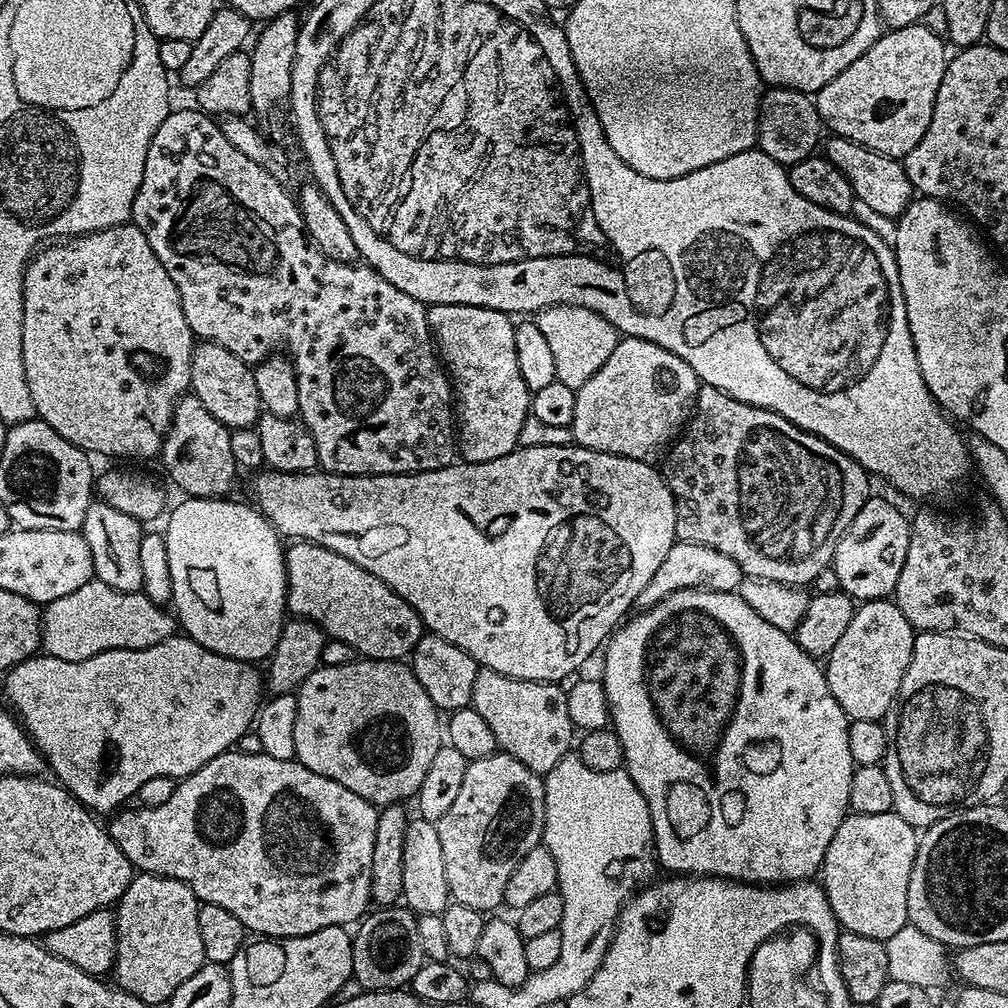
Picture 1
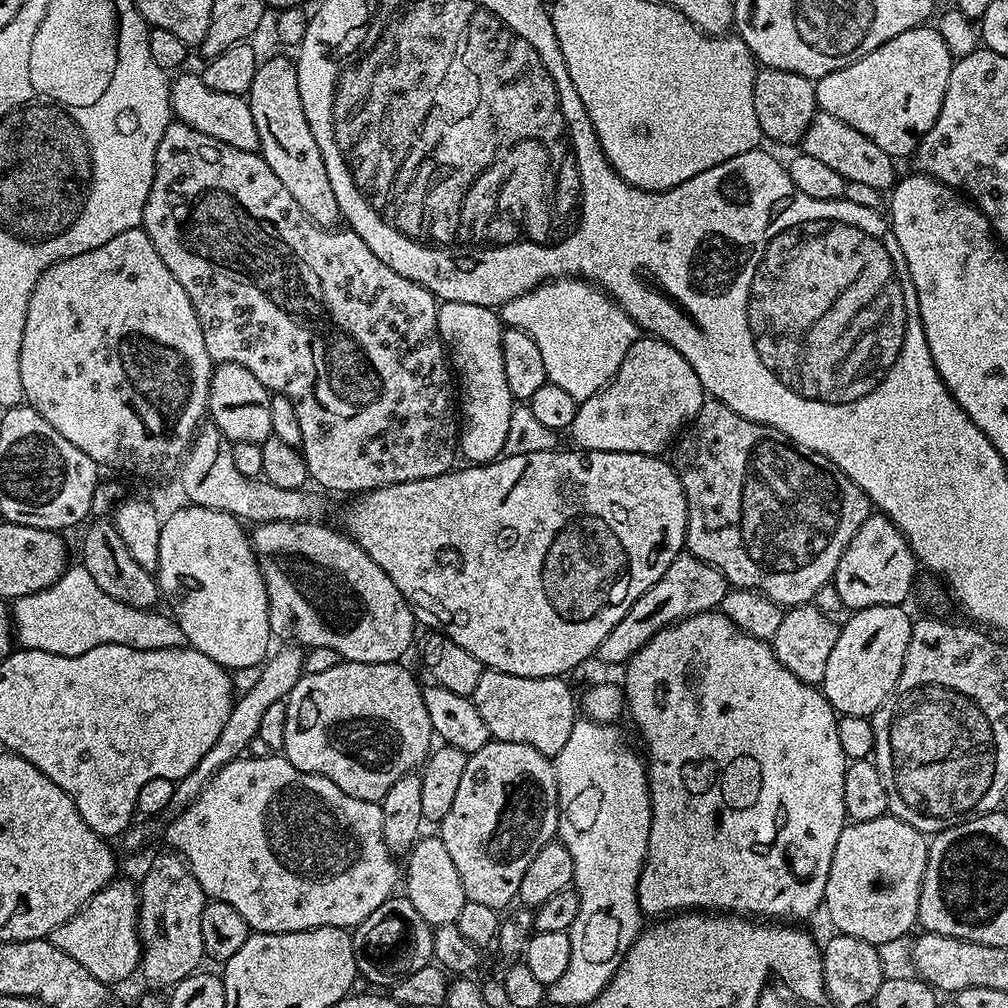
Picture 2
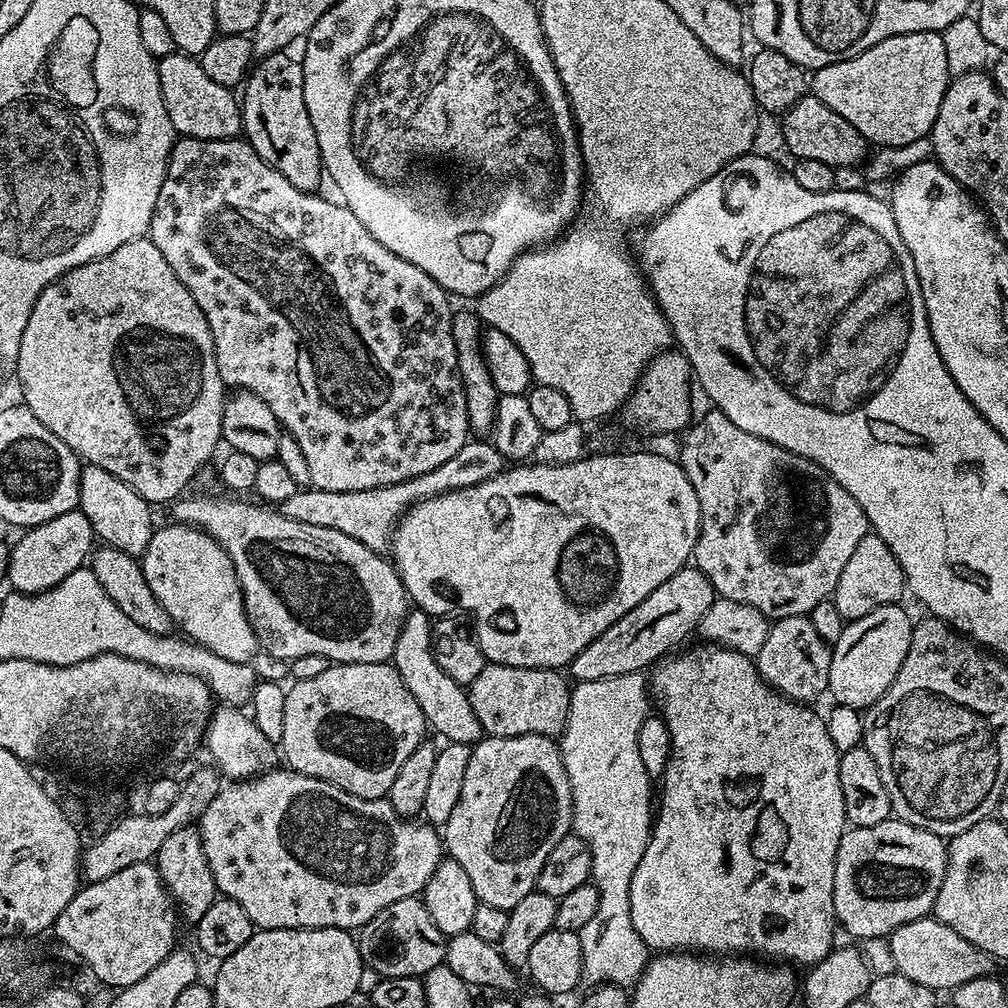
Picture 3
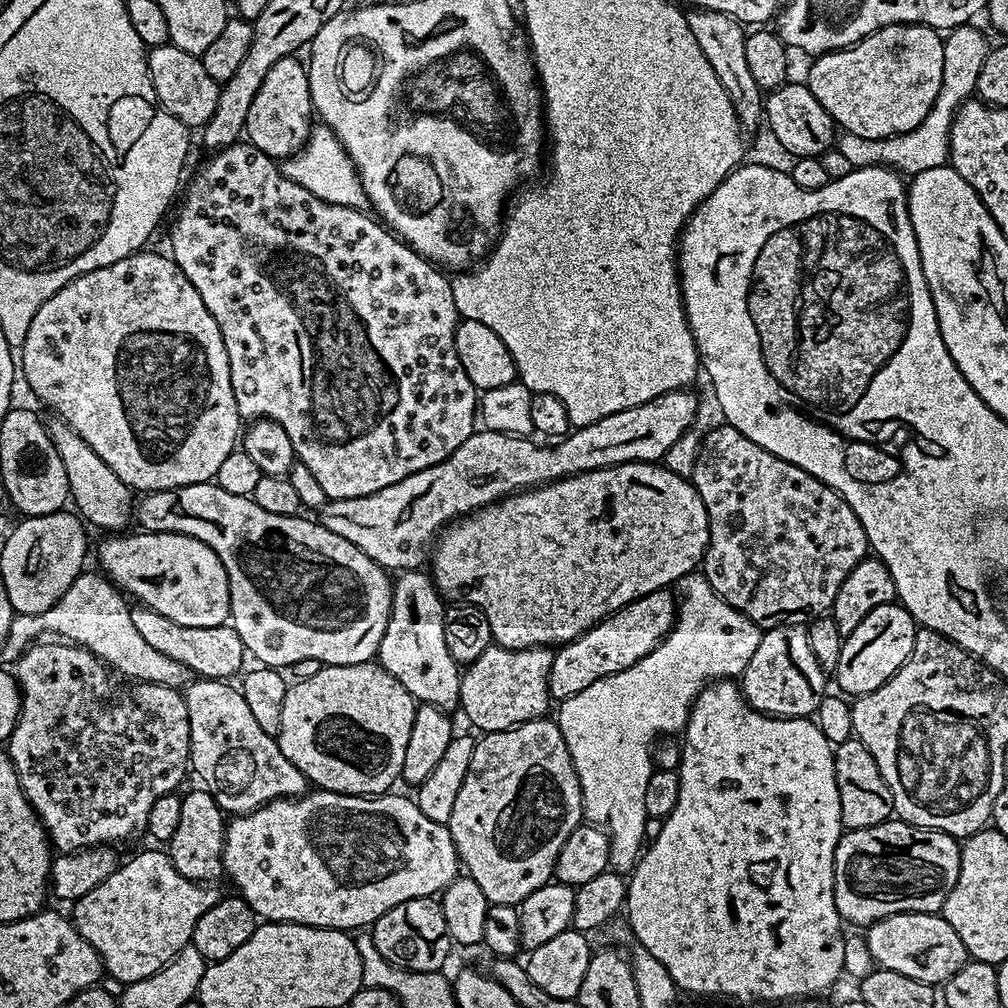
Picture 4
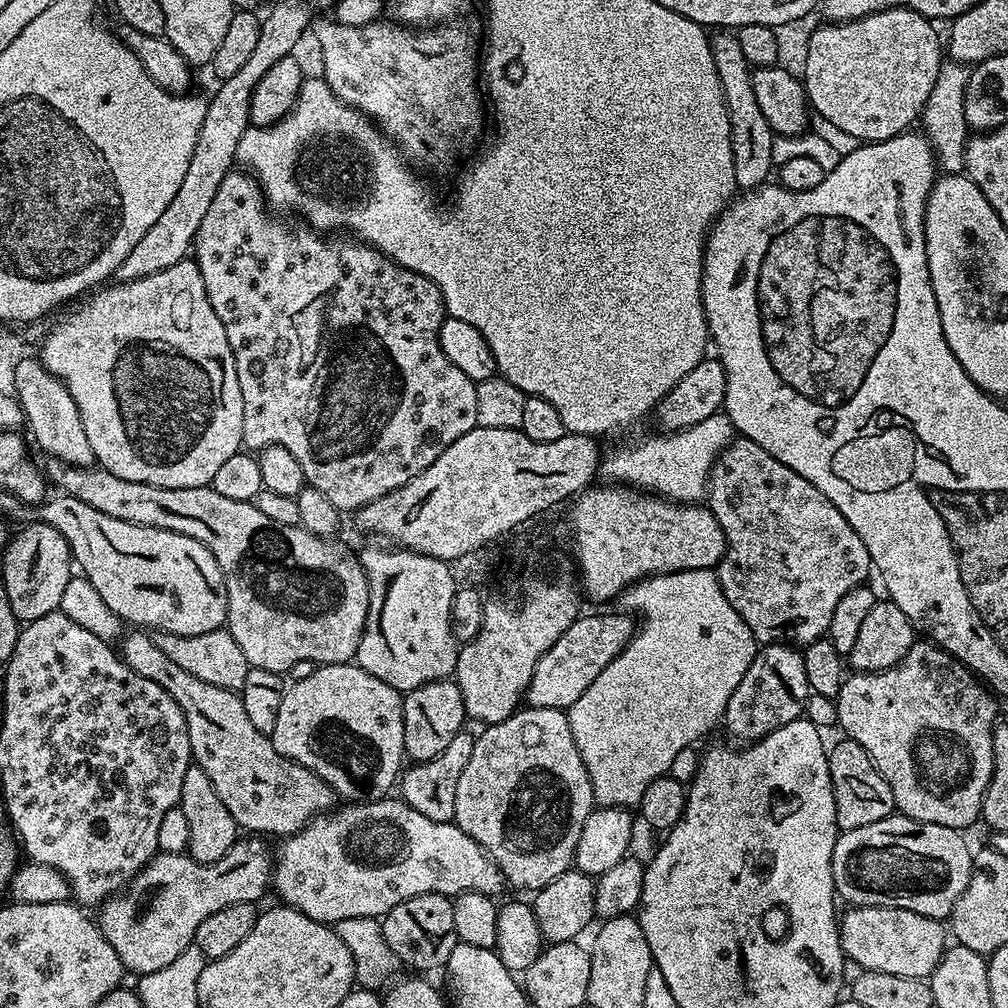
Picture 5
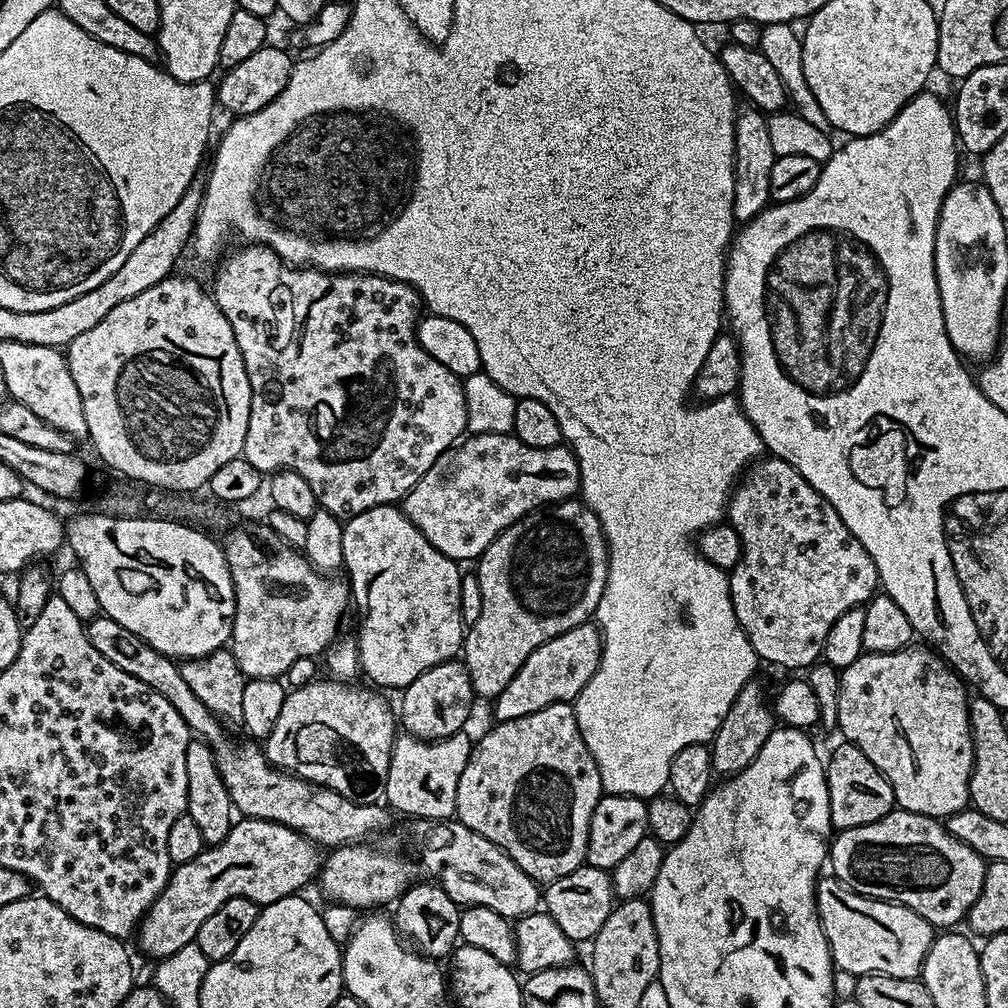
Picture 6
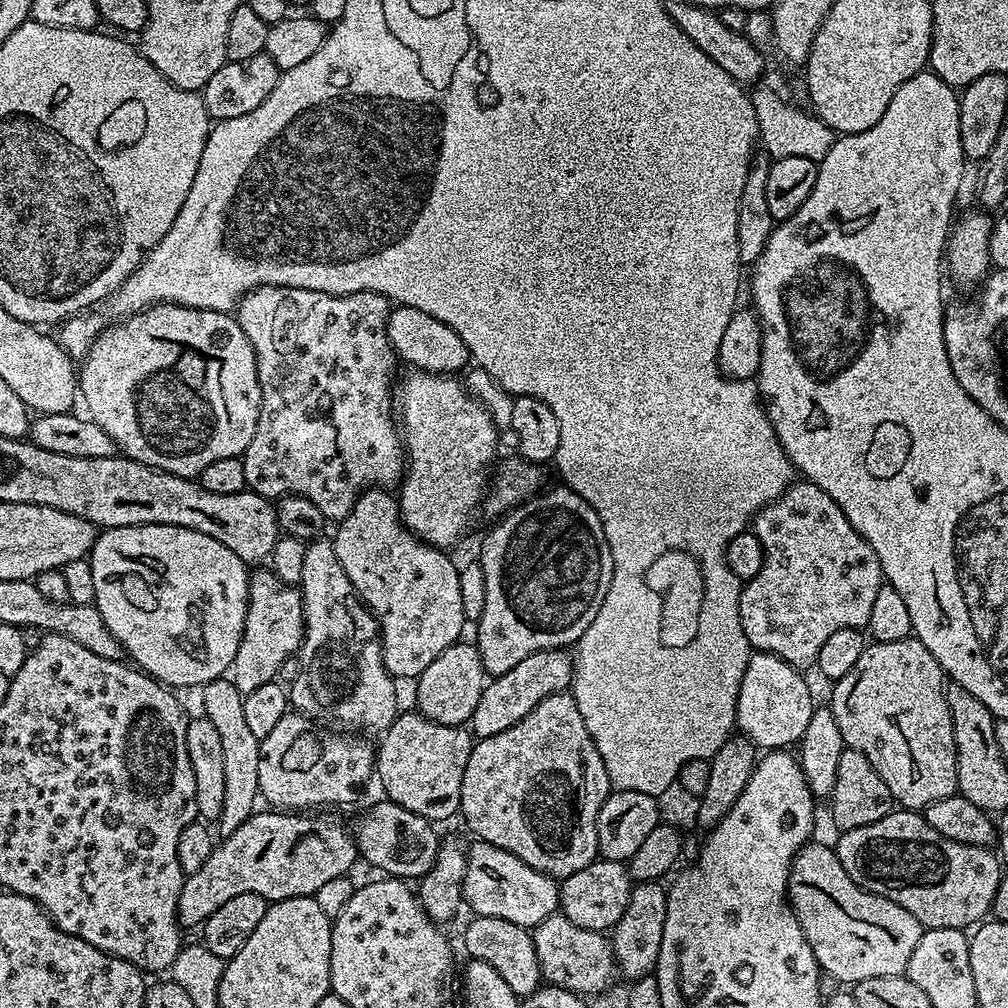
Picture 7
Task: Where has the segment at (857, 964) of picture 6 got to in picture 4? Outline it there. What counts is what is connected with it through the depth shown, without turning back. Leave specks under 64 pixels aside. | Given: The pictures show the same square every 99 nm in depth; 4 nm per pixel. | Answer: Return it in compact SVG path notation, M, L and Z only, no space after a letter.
M930 912L890 914L878 922L867 925L866 939L873 961L879 967L898 970L898 974L906 974L906 978L918 978L918 982L926 982L933 986L943 986L970 959L966 946L962 946L962 938L954 934L954 926L950 926L950 922L946 922L943 915Z

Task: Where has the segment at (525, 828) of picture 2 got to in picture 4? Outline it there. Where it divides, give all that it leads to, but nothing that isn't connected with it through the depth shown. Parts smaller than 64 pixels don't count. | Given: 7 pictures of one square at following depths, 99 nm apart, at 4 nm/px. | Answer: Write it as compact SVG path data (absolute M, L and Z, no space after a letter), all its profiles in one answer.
M541 718L531 720L525 724L514 726L510 730L501 732L486 732L477 739L474 758L470 758L470 770L466 770L466 782L462 782L462 790L458 790L458 798L454 801L454 810L450 814L448 829L454 838L456 853L460 856L463 871L482 889L486 894L489 904L510 904L519 906L534 890L546 886L553 879L555 862L558 854L562 854L562 846L566 838L574 834L574 830L584 820L584 795L578 782L578 774L574 770L574 762L570 758L570 750L566 746L566 738L562 738L562 730L556 724L555 719Z

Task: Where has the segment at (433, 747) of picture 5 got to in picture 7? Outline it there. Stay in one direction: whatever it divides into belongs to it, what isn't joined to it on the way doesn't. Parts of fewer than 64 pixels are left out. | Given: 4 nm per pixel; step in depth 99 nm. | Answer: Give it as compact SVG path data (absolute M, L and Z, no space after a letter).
M457 642L451 644L422 674L415 677L416 704L415 711L421 712L439 724L446 726L464 726L474 714L474 706L478 706L478 698L482 698L482 690L486 683L486 673L482 666L482 658L478 654L475 643Z

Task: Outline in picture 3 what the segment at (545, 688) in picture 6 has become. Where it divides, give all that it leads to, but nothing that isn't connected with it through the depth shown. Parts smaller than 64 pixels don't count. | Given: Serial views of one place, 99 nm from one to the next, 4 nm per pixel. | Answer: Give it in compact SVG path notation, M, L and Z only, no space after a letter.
M686 566L678 570L658 590L650 590L630 614L622 614L610 630L606 630L582 654L572 659L570 671L571 679L579 682L594 682L602 678L614 678L631 672L643 673L651 669L658 661L669 655L668 652L675 644L680 644L691 632L697 631L700 620L710 610L710 606L717 599L711 582L695 566Z

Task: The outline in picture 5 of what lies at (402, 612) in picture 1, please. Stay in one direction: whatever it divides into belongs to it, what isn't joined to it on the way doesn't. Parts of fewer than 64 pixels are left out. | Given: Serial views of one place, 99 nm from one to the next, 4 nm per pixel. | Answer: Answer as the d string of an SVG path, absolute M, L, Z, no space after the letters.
M49 459L46 464L46 476L53 485L56 484L61 493L66 496L73 496L90 506L94 506L102 514L110 514L110 518L118 518L122 522L130 522L138 526L150 526L151 528L165 528L171 532L177 532L183 536L194 538L202 542L210 550L210 554L216 559L216 565L220 567L222 579L226 582L226 594L228 595L228 618L226 627L228 632L242 646L242 654L246 654L246 662L253 668L270 670L281 674L291 673L294 662L314 662L317 666L321 664L346 664L355 657L358 650L358 642L364 633L364 623L368 617L368 607L370 606L370 586L366 574L360 565L359 555L355 551L351 552L344 544L335 544L337 541L332 538L315 536L310 534L299 524L294 526L282 526L278 522L273 522L267 514L262 514L255 503L247 500L235 500L226 498L223 494L218 494L210 486L202 488L163 488L162 486L150 486L146 482L126 482L126 478L118 478L118 474L110 474L105 468L93 466L90 468L70 468L61 460Z

